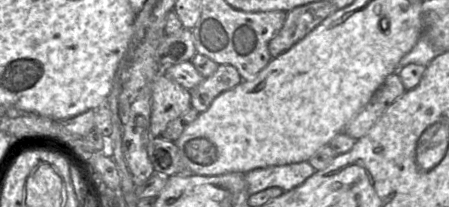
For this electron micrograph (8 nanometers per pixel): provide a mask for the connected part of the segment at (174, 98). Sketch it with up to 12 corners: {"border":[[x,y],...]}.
{"border":[[161,71],[152,88],[152,137],[190,108],[190,91]]}

